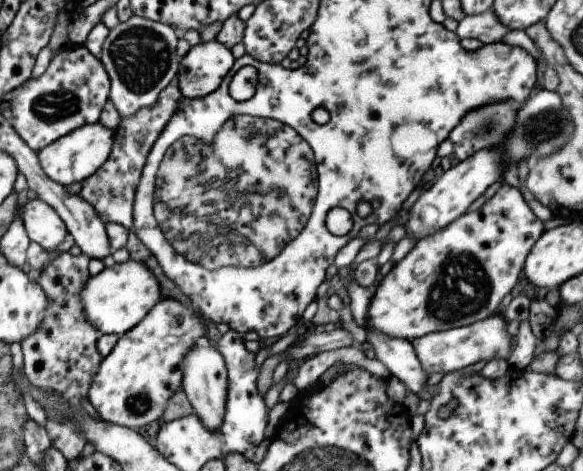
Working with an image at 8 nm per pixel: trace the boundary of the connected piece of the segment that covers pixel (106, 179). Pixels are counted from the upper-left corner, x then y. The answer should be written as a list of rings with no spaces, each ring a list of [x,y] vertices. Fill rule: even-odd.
[[[175,77],[159,93],[159,98],[153,106],[139,108],[137,114],[120,120],[115,144],[107,162],[95,174],[81,182],[82,188],[78,195],[93,205],[103,224],[117,223],[128,230],[133,227],[132,206],[147,155],[157,138],[161,136],[161,132],[165,130],[165,126],[169,124],[171,116],[177,112],[179,102],[183,100],[177,84],[177,77]]]

